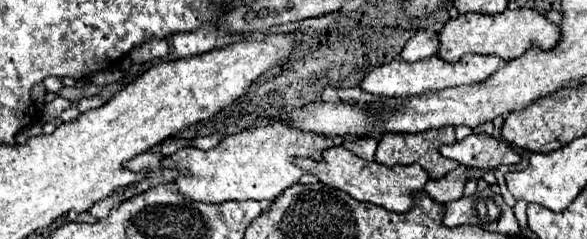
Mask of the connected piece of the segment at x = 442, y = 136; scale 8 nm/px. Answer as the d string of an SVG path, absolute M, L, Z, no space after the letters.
M444 126L440 130L424 130L424 132L416 132L416 134L382 134L380 142L378 142L378 150L376 150L376 162L386 164L386 166L394 166L394 164L420 164L432 180L438 180L442 176L446 176L448 172L458 168L456 160L444 158L440 154L440 146L444 144L452 144L456 142L454 136L454 128L452 126Z

